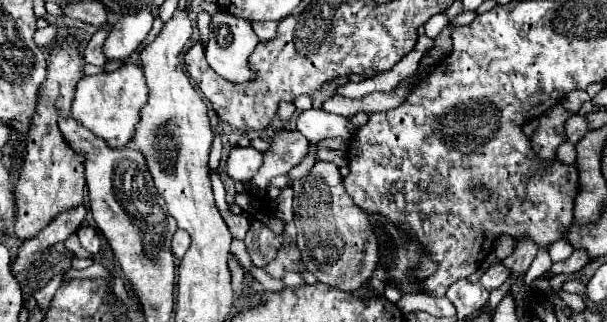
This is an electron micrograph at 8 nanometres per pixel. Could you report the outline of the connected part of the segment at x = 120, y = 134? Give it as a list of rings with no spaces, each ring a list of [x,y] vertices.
[[[126,62],[114,72],[102,72],[86,76],[76,86],[76,96],[72,102],[72,118],[78,120],[94,136],[102,138],[110,148],[124,148],[140,120],[140,108],[146,104],[148,88],[140,66]]]

